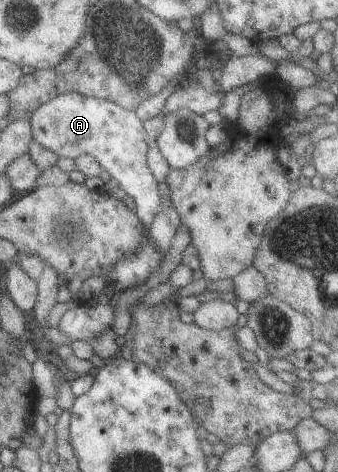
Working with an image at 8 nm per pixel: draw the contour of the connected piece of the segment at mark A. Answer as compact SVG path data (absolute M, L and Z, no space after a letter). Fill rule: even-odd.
M74 92L57 95L29 113L31 139L58 157L75 160L80 154L91 155L116 182L116 186L135 205L135 214L147 227L160 211L161 197L157 181L152 177L146 163L148 140L142 122L134 110L125 110L112 102L83 96Z

